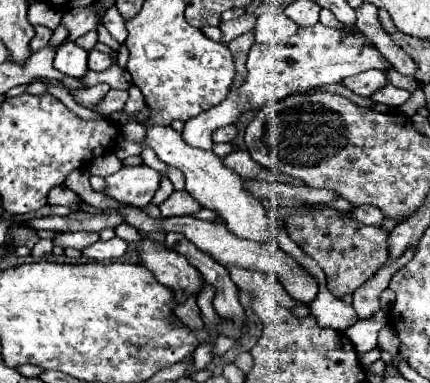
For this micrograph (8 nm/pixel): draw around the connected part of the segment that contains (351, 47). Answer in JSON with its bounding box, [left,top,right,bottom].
[182,22,392,150]

